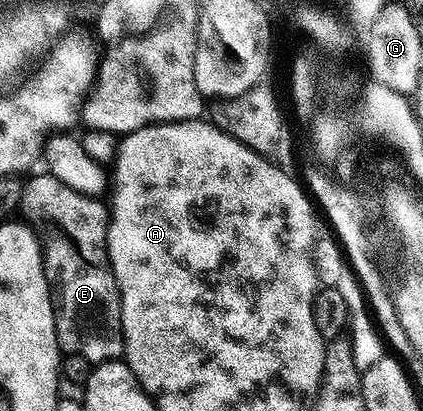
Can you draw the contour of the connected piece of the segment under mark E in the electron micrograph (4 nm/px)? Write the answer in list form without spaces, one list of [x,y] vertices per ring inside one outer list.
[[[42,172],[36,178],[26,179],[23,182],[23,191],[19,196],[17,205],[18,213],[21,215],[22,221],[30,226],[35,234],[39,237],[39,245],[43,250],[43,267],[45,268],[45,276],[47,282],[51,286],[51,293],[55,304],[55,331],[57,332],[57,340],[63,354],[80,354],[85,356],[85,360],[89,360],[93,364],[100,362],[110,362],[118,359],[123,353],[123,323],[119,320],[119,288],[115,285],[115,277],[111,271],[111,262],[107,259],[107,223],[109,221],[109,210],[106,205],[99,203],[98,197],[90,194],[82,194],[73,188],[69,188],[69,184],[63,184],[61,180],[54,178],[50,172]]]

